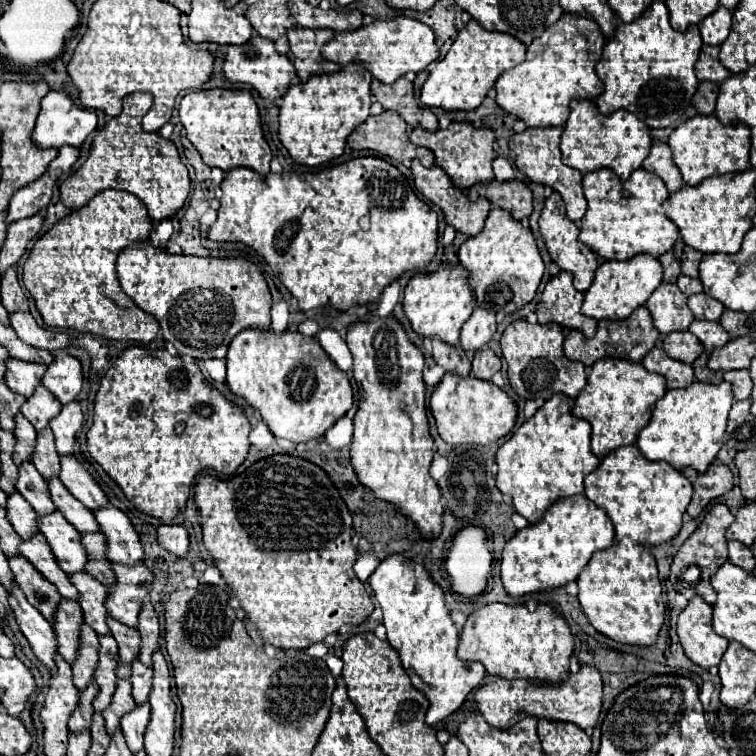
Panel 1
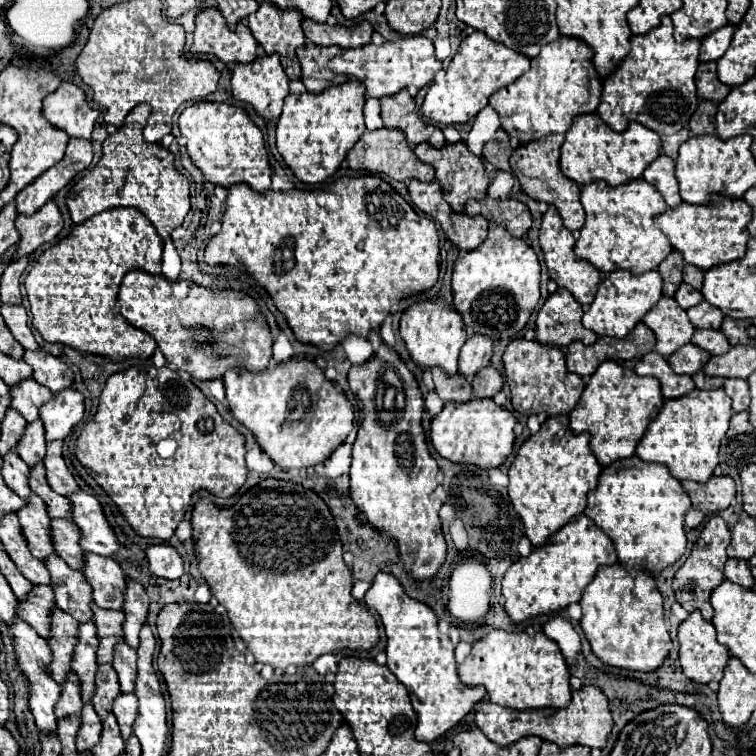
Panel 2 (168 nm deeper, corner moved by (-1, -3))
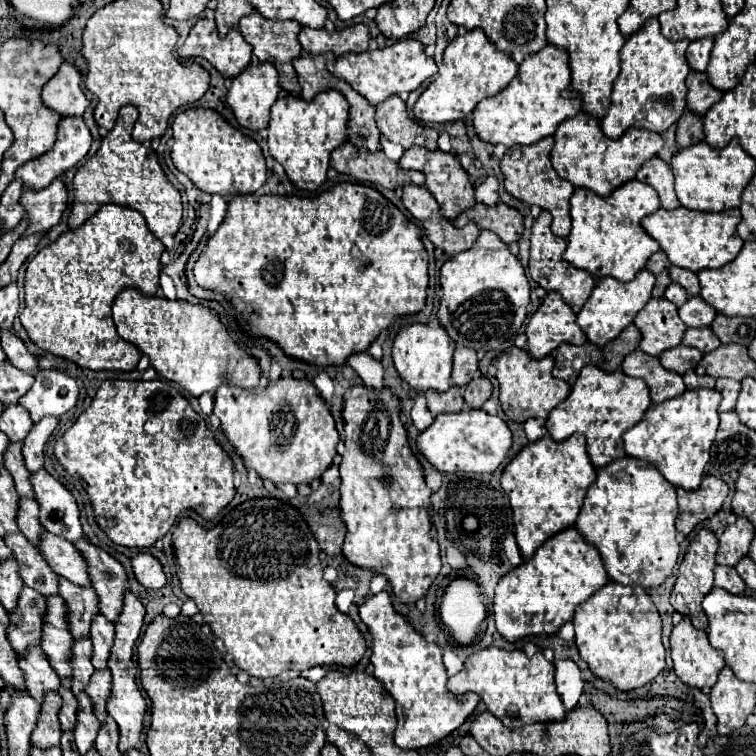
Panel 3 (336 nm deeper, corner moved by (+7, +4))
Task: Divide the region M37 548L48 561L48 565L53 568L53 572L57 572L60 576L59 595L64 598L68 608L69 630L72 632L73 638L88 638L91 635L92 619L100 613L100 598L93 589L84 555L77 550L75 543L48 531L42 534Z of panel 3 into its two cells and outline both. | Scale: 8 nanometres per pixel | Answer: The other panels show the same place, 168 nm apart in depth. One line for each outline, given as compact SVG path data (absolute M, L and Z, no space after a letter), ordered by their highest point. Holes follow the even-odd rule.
M45 531L37 548L53 572L76 586L93 588L84 555L77 550L75 543Z
M60 577L59 595L68 608L69 630L74 639L88 638L91 635L92 619L100 613L100 598L93 588L76 586Z

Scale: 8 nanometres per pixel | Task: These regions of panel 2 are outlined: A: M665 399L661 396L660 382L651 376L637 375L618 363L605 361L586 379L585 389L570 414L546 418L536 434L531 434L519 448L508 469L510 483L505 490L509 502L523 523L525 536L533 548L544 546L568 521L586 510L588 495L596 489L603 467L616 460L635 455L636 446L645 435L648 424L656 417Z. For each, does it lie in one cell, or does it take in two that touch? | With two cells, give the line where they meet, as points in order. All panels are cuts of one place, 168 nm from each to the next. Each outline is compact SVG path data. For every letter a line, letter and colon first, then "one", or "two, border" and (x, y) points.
A: two, border (569, 414), (569, 428), (576, 434), (587, 434), (589, 447), (603, 466)

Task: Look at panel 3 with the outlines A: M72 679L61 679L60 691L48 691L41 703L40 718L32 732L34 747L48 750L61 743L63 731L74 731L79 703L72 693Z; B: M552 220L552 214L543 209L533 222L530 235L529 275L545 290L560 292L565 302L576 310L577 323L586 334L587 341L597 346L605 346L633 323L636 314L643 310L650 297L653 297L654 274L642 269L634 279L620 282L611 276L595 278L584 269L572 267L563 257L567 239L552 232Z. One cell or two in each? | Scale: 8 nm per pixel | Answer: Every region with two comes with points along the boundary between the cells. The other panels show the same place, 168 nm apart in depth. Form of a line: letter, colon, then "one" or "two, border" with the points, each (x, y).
A: two, border (59, 692), (62, 702), (59, 708), (58, 720), (63, 730)
B: two, border (596, 278), (589, 295), (581, 307), (576, 310)

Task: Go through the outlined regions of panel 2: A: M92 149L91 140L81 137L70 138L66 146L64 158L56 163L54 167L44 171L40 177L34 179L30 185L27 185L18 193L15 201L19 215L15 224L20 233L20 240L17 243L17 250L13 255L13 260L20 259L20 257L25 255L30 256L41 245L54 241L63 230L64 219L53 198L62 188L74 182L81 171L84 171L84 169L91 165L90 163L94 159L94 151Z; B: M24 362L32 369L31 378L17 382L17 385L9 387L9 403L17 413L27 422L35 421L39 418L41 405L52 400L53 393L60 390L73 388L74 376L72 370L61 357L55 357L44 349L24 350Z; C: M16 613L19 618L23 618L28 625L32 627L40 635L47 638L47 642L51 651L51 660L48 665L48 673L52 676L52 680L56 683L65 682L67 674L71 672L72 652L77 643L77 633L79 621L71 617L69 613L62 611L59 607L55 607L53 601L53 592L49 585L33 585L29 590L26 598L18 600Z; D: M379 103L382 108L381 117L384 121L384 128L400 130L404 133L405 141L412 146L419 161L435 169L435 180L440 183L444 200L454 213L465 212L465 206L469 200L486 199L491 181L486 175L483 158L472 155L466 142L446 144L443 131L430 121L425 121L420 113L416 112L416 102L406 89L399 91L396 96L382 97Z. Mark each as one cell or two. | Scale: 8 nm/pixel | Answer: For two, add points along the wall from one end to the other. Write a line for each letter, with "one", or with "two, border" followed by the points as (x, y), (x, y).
A: two, border (52, 200), (49, 199), (36, 212), (19, 214)
B: two, border (31, 378), (43, 384), (52, 393)
C: two, border (54, 606), (48, 612), (47, 638)
D: two, border (445, 144), (438, 148), (429, 143), (419, 142), (412, 147)

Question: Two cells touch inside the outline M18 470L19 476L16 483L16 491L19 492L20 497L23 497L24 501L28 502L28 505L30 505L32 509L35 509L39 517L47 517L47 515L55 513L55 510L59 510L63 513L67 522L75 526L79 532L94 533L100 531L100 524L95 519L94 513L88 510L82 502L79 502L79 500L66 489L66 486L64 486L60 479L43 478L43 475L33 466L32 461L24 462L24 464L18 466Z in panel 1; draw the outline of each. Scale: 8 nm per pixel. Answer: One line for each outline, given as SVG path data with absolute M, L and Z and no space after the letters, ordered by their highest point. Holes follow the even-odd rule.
M32 461L24 462L18 466L19 476L16 483L16 491L20 497L28 502L28 505L35 509L39 517L47 517L55 513L57 508L51 501L49 493L48 479L35 469Z
M48 479L51 501L57 510L63 513L67 522L75 526L79 532L94 533L100 531L100 524L94 517L94 513L88 510L82 502L79 502L69 490L66 489L60 479Z

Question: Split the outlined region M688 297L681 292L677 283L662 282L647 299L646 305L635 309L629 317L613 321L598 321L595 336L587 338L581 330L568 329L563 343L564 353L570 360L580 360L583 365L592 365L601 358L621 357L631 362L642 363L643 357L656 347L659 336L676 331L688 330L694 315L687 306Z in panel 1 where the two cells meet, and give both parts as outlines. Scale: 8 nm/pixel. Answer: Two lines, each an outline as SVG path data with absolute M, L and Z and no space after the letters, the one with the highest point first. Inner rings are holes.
M677 283L659 284L646 303L655 329L662 335L688 330L694 315L687 306L687 299L688 297L681 292Z
M646 305L635 309L629 317L613 321L604 319L598 321L595 336L587 338L581 330L568 329L563 343L564 353L570 360L580 360L583 365L592 365L601 358L621 357L631 362L642 363L643 357L656 347L661 333L655 329L653 318Z

